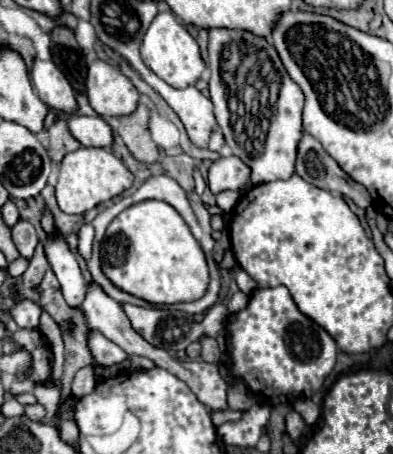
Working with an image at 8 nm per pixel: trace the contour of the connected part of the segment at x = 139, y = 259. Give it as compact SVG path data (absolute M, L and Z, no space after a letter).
M144 200L120 212L106 230L102 270L124 292L150 304L194 302L208 288L208 266L182 216L162 200Z

